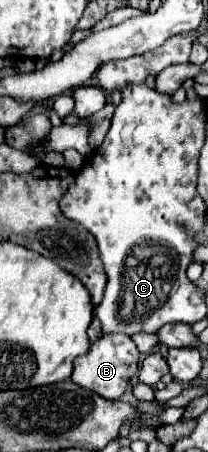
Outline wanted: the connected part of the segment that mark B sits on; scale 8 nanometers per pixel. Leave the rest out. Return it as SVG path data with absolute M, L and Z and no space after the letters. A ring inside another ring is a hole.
M122 333L102 335L96 343L90 345L90 351L84 357L78 357L74 361L72 381L82 385L84 389L98 393L104 399L120 399L124 395L124 391L128 389L128 381L138 371L138 359L140 359L140 353L130 337L126 337Z

